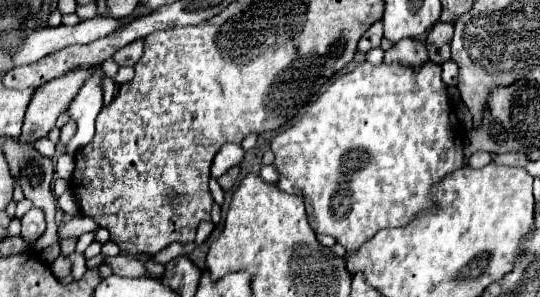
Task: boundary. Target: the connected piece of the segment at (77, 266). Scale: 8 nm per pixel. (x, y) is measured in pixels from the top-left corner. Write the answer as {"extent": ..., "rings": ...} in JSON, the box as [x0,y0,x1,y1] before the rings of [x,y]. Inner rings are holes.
{"extent":[66,252,88,280],"rings":[[[72,252],[72,254],[68,254],[66,258],[68,258],[68,260],[70,260],[70,264],[72,264],[72,272],[74,272],[74,280],[80,280],[80,278],[84,276],[84,272],[88,270],[88,268],[86,268],[86,258],[84,258],[84,254],[78,254],[78,252]]]}

